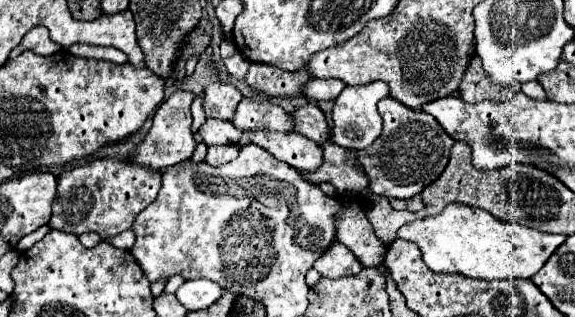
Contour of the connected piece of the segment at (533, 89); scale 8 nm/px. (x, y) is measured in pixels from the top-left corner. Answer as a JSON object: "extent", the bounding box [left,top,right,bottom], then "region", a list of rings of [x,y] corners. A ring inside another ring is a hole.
{"extent":[522,80,546,100],"region":[[[530,80],[530,82],[522,84],[522,92],[524,92],[524,94],[528,94],[530,98],[536,98],[536,100],[546,100],[544,90],[542,90],[542,86],[540,86],[540,82],[538,82],[538,80]]]}

